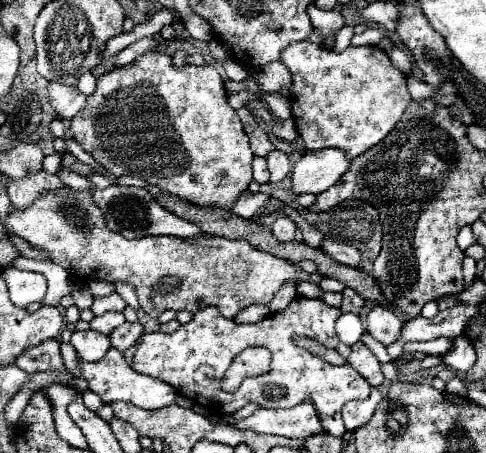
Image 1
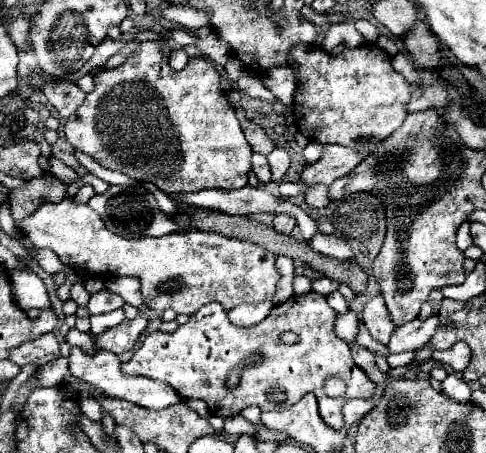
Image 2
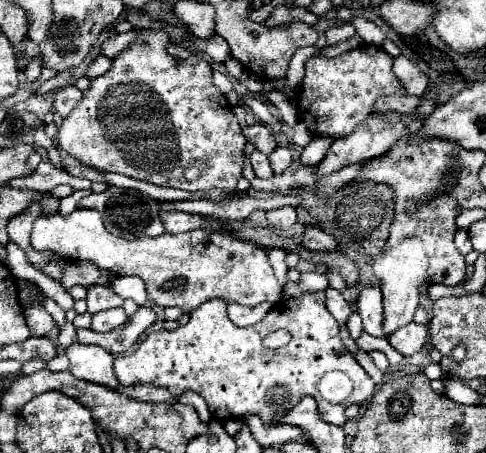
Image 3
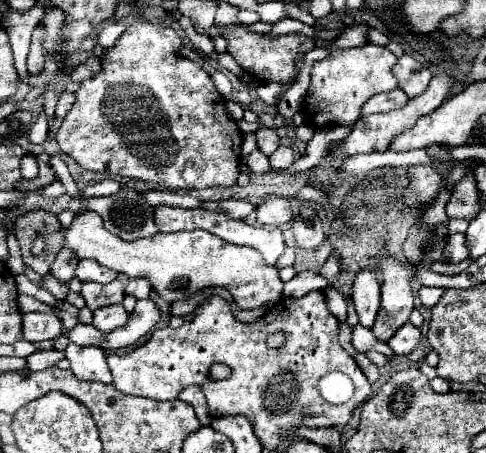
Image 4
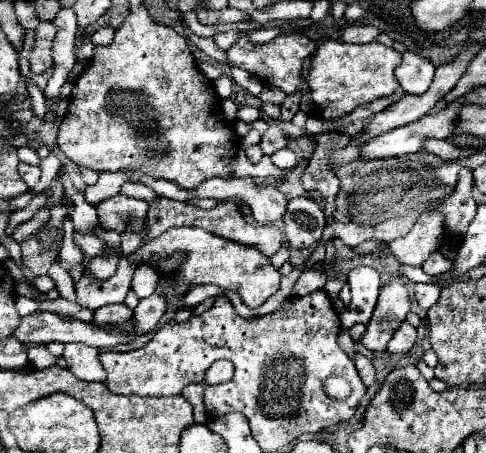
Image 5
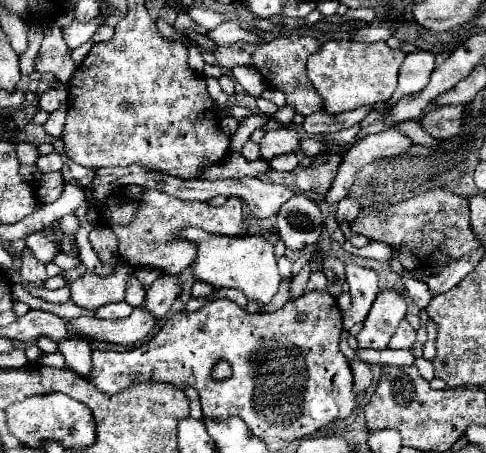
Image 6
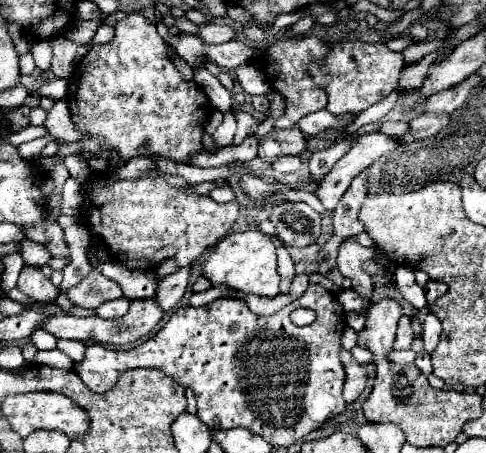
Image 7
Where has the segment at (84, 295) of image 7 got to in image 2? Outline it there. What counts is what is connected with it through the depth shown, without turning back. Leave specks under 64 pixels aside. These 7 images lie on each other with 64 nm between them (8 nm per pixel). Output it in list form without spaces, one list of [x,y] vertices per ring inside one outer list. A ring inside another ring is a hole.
[[[100,290],[100,292],[94,292],[90,296],[90,302],[88,302],[88,312],[90,314],[104,314],[104,312],[112,312],[116,308],[120,308],[124,304],[124,300],[108,290]]]

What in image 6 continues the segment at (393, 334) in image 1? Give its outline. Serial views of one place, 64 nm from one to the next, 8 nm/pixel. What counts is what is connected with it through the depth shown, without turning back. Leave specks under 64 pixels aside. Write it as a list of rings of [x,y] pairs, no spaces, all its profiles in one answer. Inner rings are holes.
[[[346,262],[346,280],[350,284],[352,294],[352,308],[342,312],[344,316],[344,330],[350,330],[356,322],[362,322],[370,312],[370,306],[378,294],[378,276],[370,268],[362,268],[356,262]]]

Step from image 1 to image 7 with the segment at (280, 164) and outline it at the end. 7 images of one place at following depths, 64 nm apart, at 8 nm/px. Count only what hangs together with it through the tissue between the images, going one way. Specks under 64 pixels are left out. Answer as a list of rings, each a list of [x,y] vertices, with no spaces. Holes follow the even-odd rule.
[[[280,156],[278,160],[272,162],[272,168],[284,174],[292,174],[298,172],[302,168],[302,158],[300,156]]]

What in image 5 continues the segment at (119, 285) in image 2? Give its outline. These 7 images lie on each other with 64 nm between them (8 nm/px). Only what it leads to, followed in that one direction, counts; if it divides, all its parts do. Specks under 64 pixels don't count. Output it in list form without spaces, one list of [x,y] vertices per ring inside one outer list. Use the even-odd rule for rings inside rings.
[[[140,266],[140,268],[136,268],[134,278],[132,278],[132,290],[140,298],[146,298],[146,296],[150,296],[154,292],[158,282],[160,282],[160,278],[150,266]]]

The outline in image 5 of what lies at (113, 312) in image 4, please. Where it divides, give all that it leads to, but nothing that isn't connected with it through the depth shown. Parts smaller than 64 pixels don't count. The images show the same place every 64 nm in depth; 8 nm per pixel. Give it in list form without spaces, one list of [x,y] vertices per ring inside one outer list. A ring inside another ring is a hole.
[[[108,304],[108,308],[98,308],[94,312],[96,324],[120,324],[132,316],[132,310],[126,304]]]

